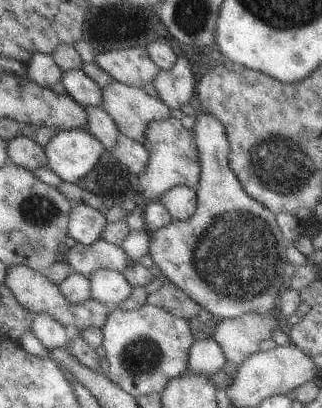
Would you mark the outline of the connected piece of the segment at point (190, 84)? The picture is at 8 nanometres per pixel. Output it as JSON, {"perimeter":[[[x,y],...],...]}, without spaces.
{"perimeter":[[[188,55],[178,56],[174,67],[160,70],[153,85],[158,97],[172,110],[188,105],[196,91],[195,63]]]}

